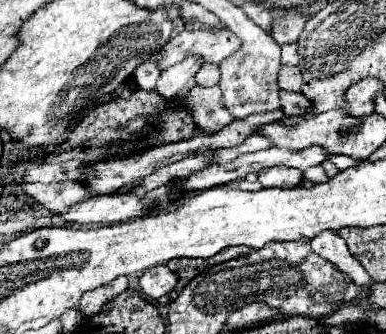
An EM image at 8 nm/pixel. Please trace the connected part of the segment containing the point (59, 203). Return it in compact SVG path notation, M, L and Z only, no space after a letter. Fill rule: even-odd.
M56 182L56 184L24 184L22 194L32 198L36 204L48 208L50 212L62 212L66 206L80 202L82 198L92 198L90 190L80 182Z

